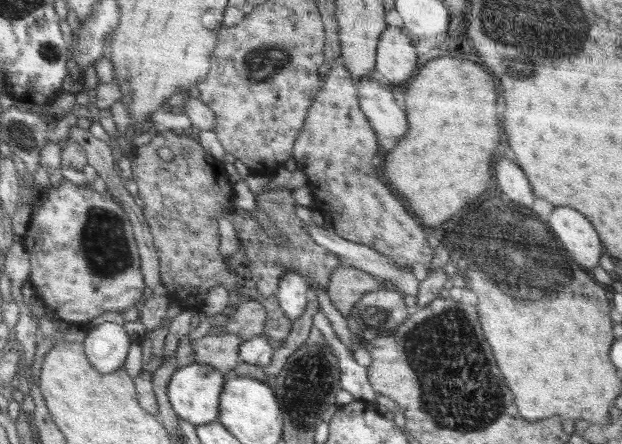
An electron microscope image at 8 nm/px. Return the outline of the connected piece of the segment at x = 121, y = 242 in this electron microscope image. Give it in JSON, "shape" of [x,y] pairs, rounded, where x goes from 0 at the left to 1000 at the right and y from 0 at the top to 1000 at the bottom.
{"shape":[[[105,401],[93,421],[74,430],[77,444],[55,453],[53,484],[37,541],[50,592],[47,637],[76,700],[106,725],[145,725],[169,700],[196,705],[232,669],[235,640],[227,613],[227,583],[201,471],[177,441],[154,435],[145,417],[121,417]]]}

